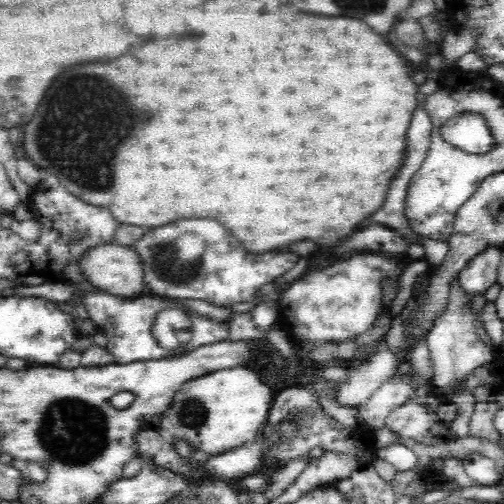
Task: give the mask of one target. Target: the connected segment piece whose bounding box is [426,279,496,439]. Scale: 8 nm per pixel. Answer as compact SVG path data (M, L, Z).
M454 279L451 283L451 294L449 298L449 308L446 308L444 315L435 321L434 328L426 336L427 345L432 360L433 376L430 380L432 384L432 394L438 398L443 398L442 402L454 404L456 414L450 425L444 429L456 439L469 438L469 422L475 408L475 398L468 391L462 389L460 382L466 380L466 376L476 369L495 358L493 345L487 345L476 337L474 326L474 316L471 307L463 306L463 301L467 297L459 288L459 279Z

